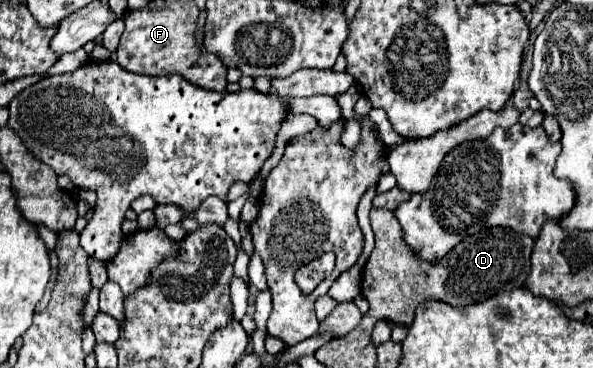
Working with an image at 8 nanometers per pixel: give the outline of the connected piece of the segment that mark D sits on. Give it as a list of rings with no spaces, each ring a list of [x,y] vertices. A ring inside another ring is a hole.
[[[372,209],[370,221],[376,247],[362,273],[362,297],[366,297],[370,303],[368,315],[374,321],[386,319],[408,327],[412,323],[408,299],[416,303],[426,299],[442,299],[450,305],[472,305],[486,301],[500,291],[524,287],[530,275],[530,253],[534,239],[528,235],[518,235],[508,227],[490,227],[478,235],[470,235],[438,263],[422,263],[418,257],[414,257],[410,247],[406,247],[406,241],[402,239],[402,227],[398,219],[394,219],[392,211]],[[402,283],[410,283],[410,297],[402,295]]]

